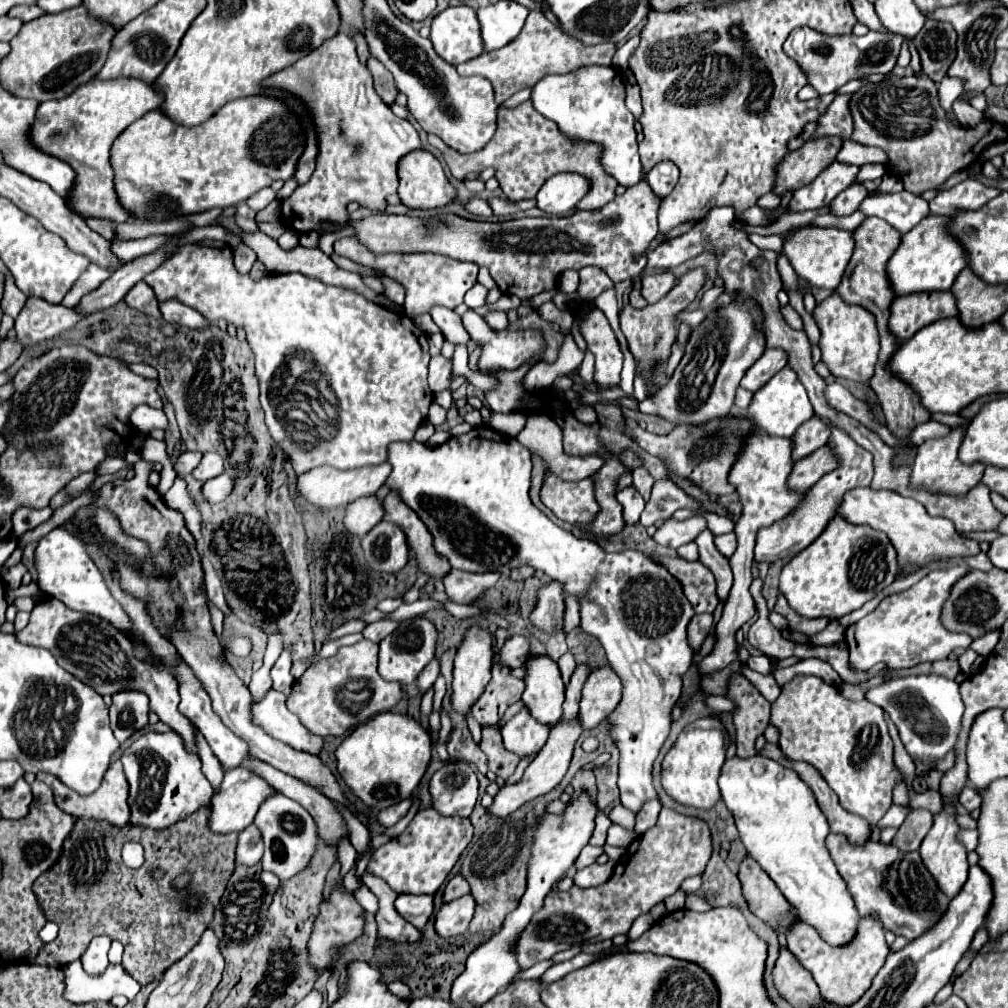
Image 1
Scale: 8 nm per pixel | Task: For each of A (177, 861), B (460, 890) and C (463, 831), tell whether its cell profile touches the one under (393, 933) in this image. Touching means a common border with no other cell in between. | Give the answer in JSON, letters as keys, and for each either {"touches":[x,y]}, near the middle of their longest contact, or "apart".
{"A":"apart","B":"apart","C":{"touches":[384,881]}}

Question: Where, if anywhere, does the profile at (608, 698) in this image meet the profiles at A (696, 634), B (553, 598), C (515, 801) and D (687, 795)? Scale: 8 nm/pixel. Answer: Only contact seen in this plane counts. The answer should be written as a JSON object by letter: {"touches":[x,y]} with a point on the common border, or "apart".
{"A":"apart","B":"apart","C":{"touches":[581,723]},"D":"apart"}

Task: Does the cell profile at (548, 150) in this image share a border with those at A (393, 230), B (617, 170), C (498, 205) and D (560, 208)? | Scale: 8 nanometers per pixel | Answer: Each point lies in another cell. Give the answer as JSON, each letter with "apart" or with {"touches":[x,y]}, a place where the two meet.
{"A":{"touches":[595,209]},"B":{"touches":[575,142]},"C":{"touches":[520,200]},"D":{"touches":[569,172]}}

